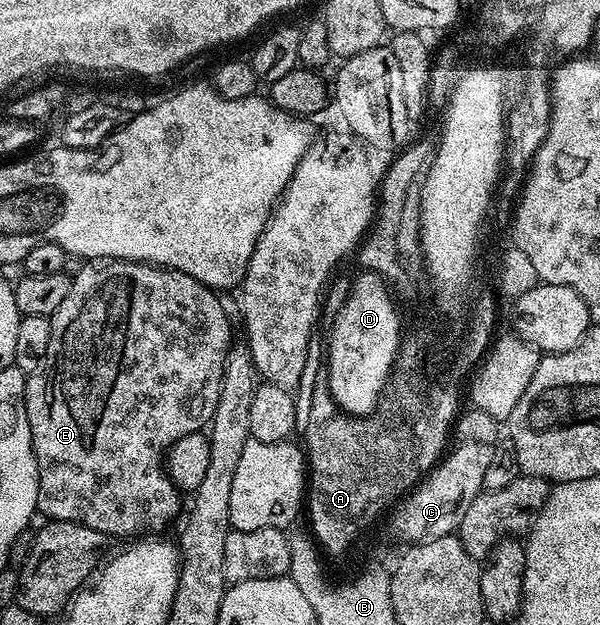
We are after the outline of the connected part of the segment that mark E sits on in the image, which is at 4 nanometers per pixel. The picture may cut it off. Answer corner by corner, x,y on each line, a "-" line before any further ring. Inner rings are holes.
108,260
106,263
87,263
79,274
71,277
69,295
61,307
50,317
53,335
49,339
49,355
36,373
26,378
23,387
23,402
29,419
31,446
39,468
39,494
37,509
43,517
53,520
67,520
69,523
83,524
104,535
112,533
123,537
126,533
139,535
142,529
163,529
179,513
180,490
168,477
165,468
167,450
173,443
190,433
206,430
217,411
217,399
223,386
223,372
227,362
227,352
231,350
233,321
226,317
224,308
218,303
219,293
175,269
165,269
148,265
141,261

